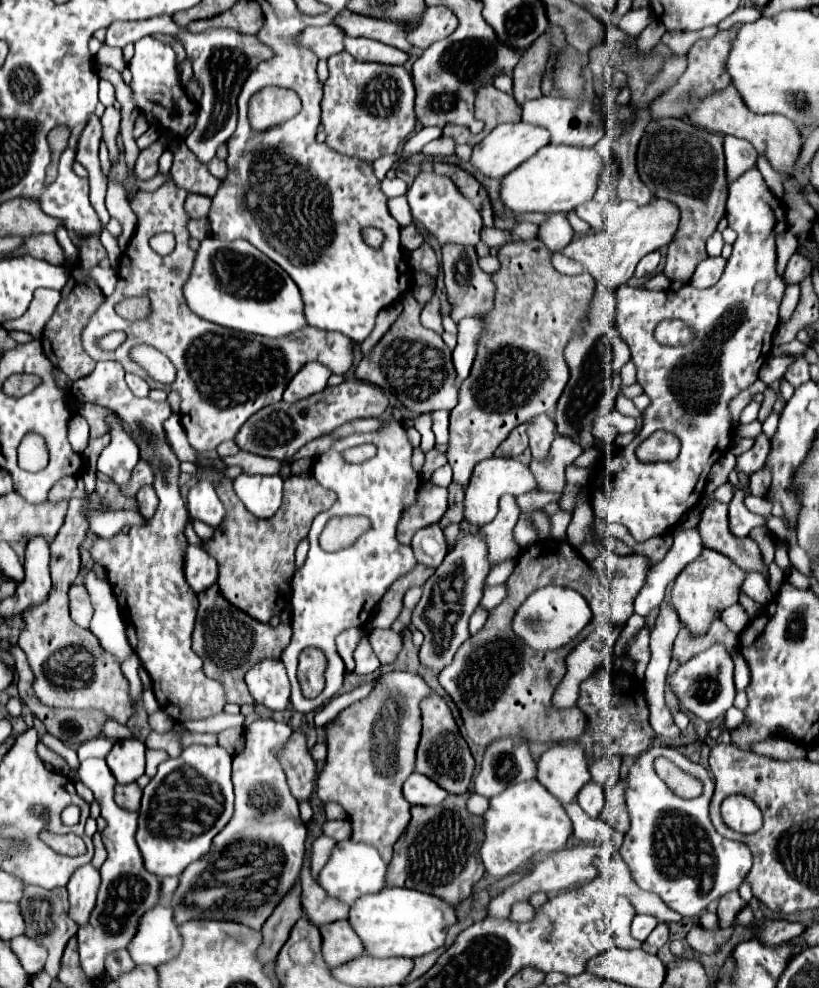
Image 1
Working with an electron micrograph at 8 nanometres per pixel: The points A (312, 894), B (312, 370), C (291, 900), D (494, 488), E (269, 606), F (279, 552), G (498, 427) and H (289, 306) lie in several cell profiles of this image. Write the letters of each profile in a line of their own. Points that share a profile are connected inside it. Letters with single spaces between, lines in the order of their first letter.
A
B
C
D
E F
G
H

